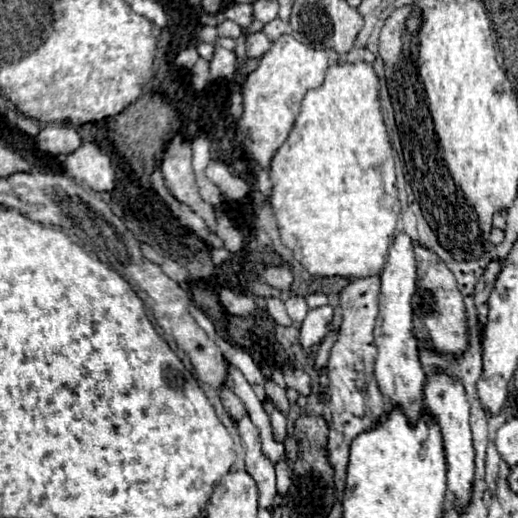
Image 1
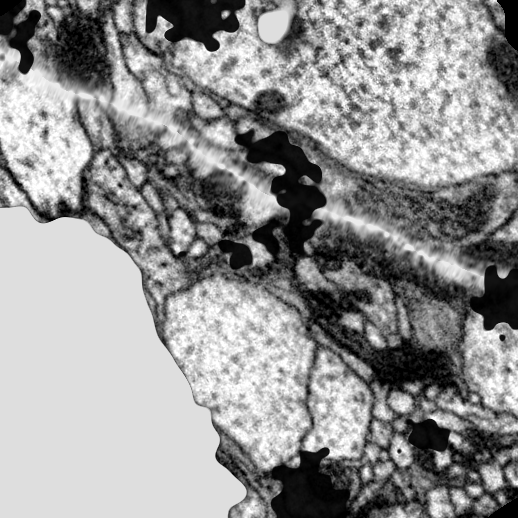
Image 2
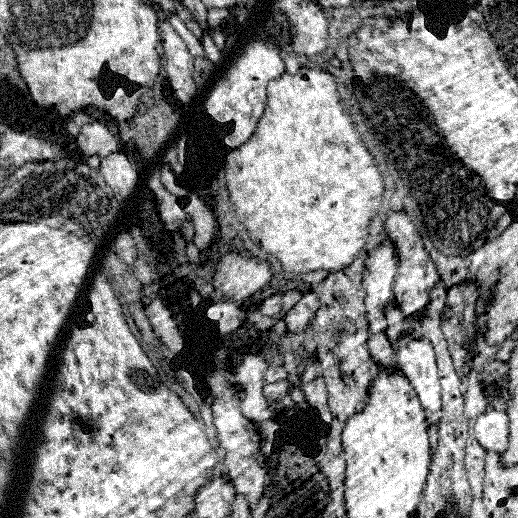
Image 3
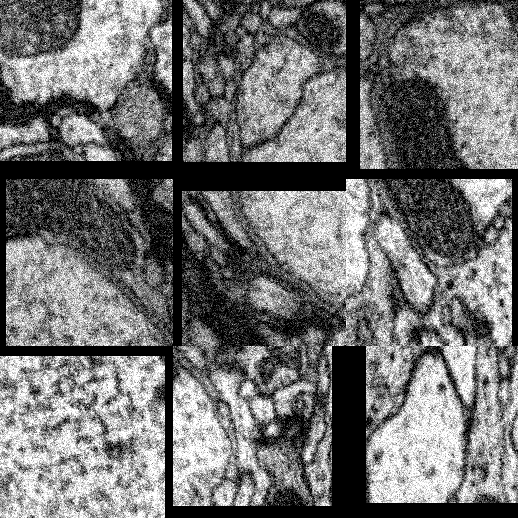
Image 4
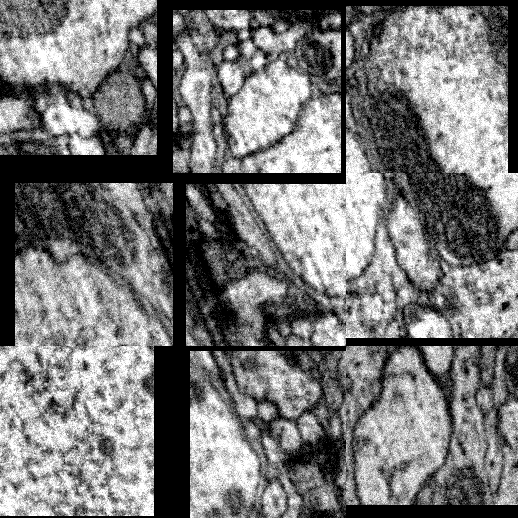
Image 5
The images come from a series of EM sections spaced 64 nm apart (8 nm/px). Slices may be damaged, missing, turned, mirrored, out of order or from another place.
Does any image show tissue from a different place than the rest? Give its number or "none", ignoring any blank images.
none

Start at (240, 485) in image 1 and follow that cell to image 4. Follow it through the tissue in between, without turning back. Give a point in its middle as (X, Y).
(223, 497)

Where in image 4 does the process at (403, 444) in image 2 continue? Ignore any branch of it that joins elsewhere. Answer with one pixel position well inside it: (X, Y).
(250, 21)

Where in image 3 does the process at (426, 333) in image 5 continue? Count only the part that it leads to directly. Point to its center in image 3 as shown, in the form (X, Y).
(417, 362)

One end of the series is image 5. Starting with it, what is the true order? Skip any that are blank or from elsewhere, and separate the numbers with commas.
5, 4, 3, 2, 1

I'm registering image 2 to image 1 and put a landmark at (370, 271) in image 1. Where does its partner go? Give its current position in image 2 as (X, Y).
(167, 311)

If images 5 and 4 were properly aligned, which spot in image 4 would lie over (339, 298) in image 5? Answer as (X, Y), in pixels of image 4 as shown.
(345, 308)

